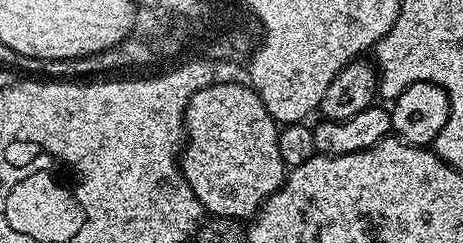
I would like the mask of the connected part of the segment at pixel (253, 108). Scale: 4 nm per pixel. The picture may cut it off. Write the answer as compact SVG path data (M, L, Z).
M215 80L192 96L186 109L180 165L203 211L216 218L253 219L263 202L284 184L288 173L280 156L279 123L249 85Z

